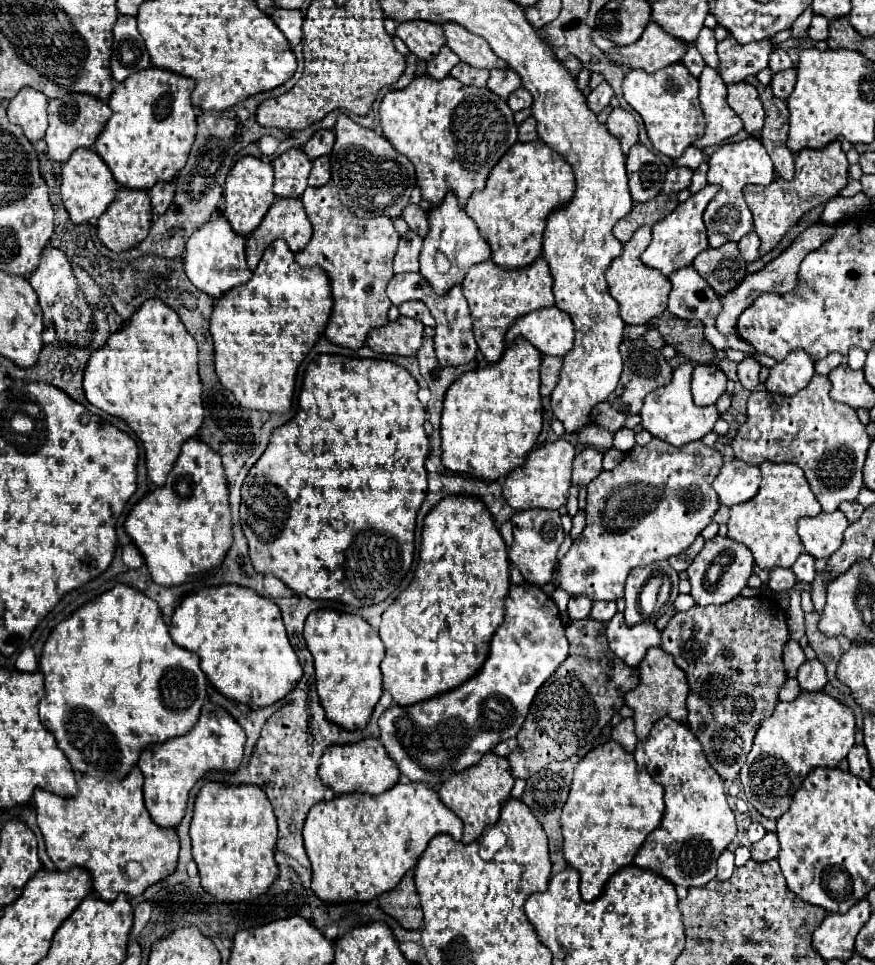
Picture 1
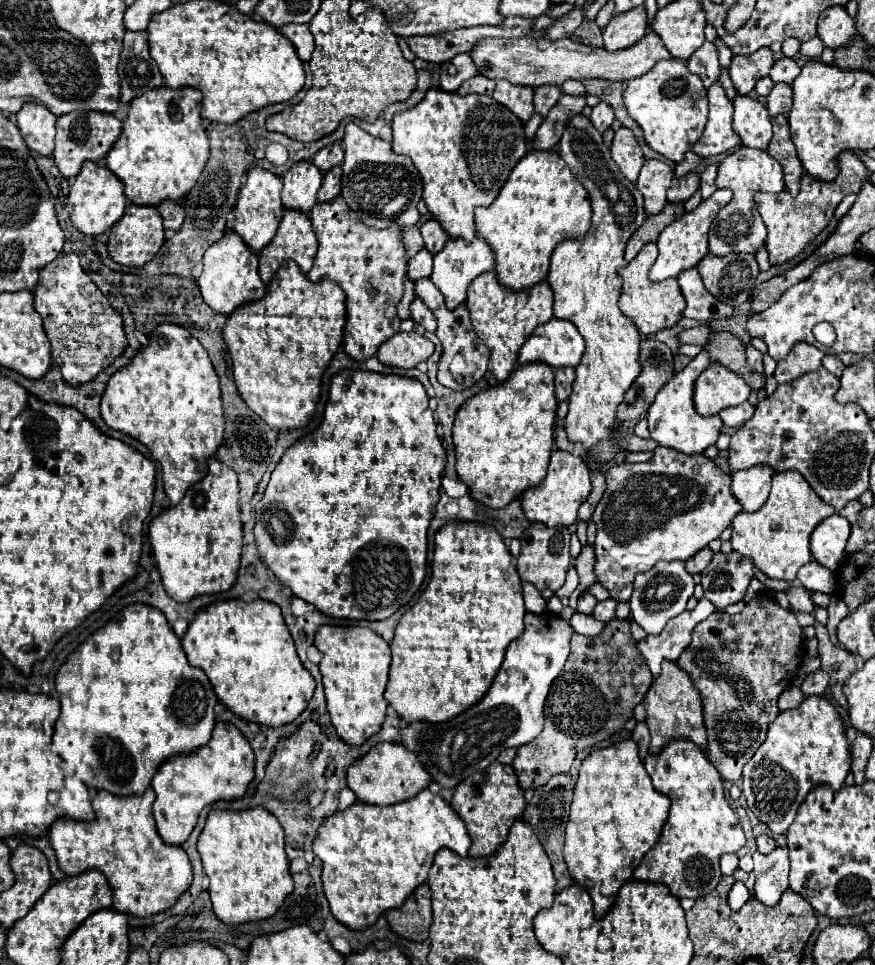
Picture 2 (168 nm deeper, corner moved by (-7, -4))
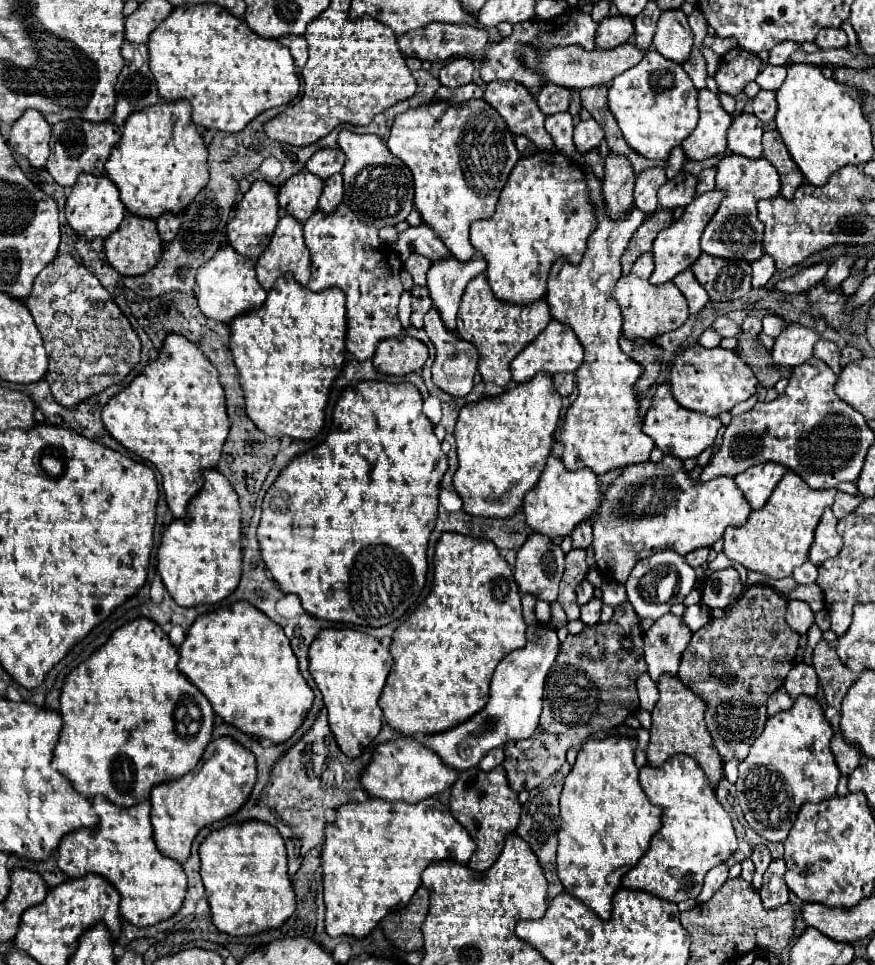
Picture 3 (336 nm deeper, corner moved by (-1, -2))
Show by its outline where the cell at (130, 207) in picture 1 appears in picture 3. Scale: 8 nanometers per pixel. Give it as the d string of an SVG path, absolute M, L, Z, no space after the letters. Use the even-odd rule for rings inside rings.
M126 212L120 228L104 240L104 252L106 252L108 264L124 276L138 276L148 272L162 254L162 240L158 236L156 222L152 218L142 218Z

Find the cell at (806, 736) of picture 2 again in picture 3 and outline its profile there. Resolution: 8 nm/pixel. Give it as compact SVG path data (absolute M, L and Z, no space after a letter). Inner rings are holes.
M798 696L790 710L778 712L768 718L762 736L750 746L746 760L740 762L740 776L736 782L738 804L744 812L746 822L766 840L784 842L802 802L822 802L836 794L836 784L840 780L840 770L836 766L834 754L830 752L830 740L834 732L830 722L824 718L822 706L810 696Z

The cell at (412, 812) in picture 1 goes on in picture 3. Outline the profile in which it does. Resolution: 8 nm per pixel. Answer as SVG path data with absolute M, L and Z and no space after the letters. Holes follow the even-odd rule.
M368 798L366 802L348 802L336 810L336 820L326 824L326 842L322 854L322 882L324 882L324 904L326 904L326 932L330 936L354 936L364 938L370 930L392 910L404 908L410 896L420 886L422 870L436 860L468 862L476 844L454 820L450 810L436 798L426 798L418 804L388 802Z

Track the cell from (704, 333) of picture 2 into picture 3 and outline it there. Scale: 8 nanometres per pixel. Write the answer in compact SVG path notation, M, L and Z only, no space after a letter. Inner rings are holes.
M722 316L722 318L714 320L712 330L716 330L722 338L732 338L732 336L736 336L740 332L740 326L736 326L732 320L728 320L726 316Z

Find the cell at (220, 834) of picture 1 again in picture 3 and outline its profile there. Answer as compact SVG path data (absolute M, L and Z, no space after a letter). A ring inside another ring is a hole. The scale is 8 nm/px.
M260 820L228 824L220 830L212 830L202 840L198 854L200 854L200 862L202 862L200 874L202 874L202 882L206 888L212 922L218 930L232 934L232 936L250 936L250 934L258 934L268 928L278 928L292 916L292 912L296 908L296 902L294 902L296 894L294 894L290 876L288 876L284 840L274 826L264 824Z

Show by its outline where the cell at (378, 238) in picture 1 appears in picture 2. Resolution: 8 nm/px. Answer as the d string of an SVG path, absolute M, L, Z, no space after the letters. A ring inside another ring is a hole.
M342 196L332 202L318 202L312 212L312 230L318 238L318 254L312 270L306 274L312 282L324 278L336 282L346 294L346 328L344 328L344 350L358 362L372 358L382 342L400 332L400 318L396 306L404 292L406 260L400 238L400 226L388 226L376 230L366 226L348 210Z

